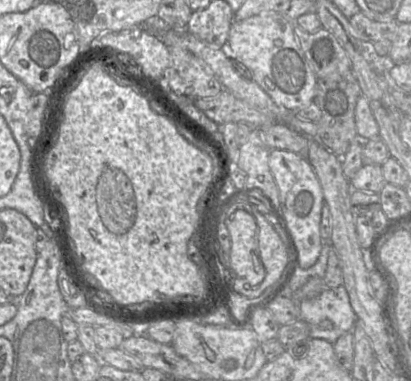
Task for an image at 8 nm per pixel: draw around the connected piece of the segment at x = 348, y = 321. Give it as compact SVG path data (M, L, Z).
M343 284L327 288L314 298L304 299L298 306L299 319L310 326L309 337L325 339L333 344L341 335L351 332L357 321Z

